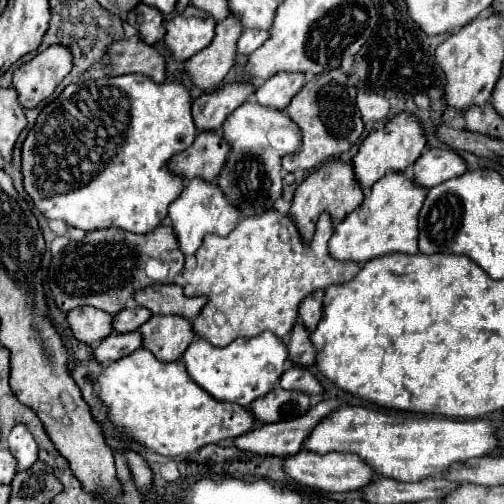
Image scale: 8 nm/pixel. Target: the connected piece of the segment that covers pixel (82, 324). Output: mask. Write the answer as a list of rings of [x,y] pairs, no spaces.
[[[74,308],[66,314],[74,338],[84,344],[94,344],[112,332],[112,316],[96,308]]]

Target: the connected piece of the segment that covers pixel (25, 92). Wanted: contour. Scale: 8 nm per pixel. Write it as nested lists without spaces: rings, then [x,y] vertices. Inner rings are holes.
[[[50,46],[38,52],[30,62],[18,66],[12,86],[18,92],[22,108],[34,108],[46,100],[54,88],[72,70],[72,54],[64,46]]]

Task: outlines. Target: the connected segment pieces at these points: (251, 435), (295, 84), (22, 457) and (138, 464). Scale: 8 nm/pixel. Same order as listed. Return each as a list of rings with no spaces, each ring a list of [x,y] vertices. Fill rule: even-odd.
[[[322,400],[298,418],[252,428],[250,432],[234,438],[234,446],[238,450],[254,452],[260,456],[292,456],[300,450],[304,436],[308,436],[316,422],[338,406],[340,400]]]
[[[276,76],[276,80],[268,80],[268,84],[262,84],[254,92],[254,96],[262,106],[284,110],[304,86],[304,82],[306,76]]]
[[[18,424],[8,436],[8,450],[16,458],[16,472],[28,470],[38,460],[38,446],[24,424]]]
[[[128,452],[126,454],[126,460],[128,460],[128,466],[130,466],[130,472],[134,476],[134,482],[138,484],[138,488],[146,490],[150,484],[152,484],[152,472],[148,468],[148,464],[134,452]]]

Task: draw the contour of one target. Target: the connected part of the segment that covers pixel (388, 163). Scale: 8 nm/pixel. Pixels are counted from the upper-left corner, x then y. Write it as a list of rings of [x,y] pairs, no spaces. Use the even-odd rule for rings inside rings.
[[[398,114],[394,120],[390,120],[384,128],[378,128],[376,132],[372,132],[360,146],[358,154],[352,158],[352,166],[354,166],[354,174],[356,180],[360,184],[362,190],[372,188],[374,182],[378,182],[382,176],[386,176],[388,172],[406,172],[422,154],[426,144],[424,132],[420,128],[420,124],[416,124],[414,116],[404,116]]]

